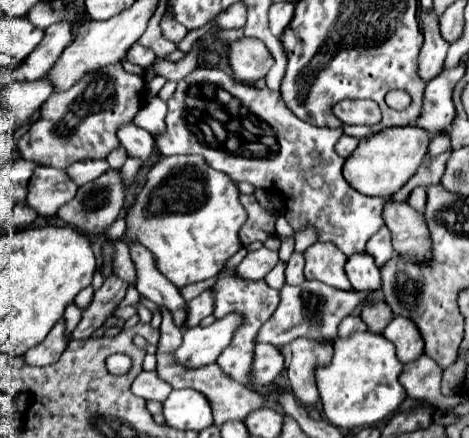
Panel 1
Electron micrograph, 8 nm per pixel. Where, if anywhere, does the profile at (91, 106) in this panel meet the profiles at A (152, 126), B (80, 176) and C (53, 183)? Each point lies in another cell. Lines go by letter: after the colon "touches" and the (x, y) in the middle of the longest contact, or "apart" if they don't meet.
A: touches (140, 106)
B: touches (83, 160)
C: touches (52, 166)

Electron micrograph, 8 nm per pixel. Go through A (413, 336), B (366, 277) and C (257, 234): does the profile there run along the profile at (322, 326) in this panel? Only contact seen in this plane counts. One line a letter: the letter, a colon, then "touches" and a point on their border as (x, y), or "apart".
A: apart
B: touches (361, 290)
C: apart

